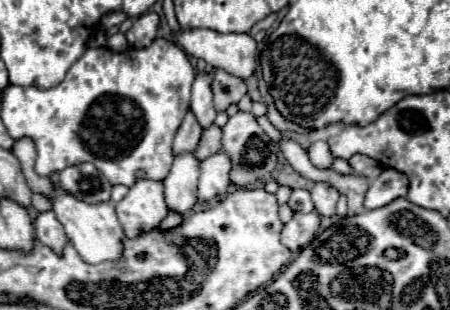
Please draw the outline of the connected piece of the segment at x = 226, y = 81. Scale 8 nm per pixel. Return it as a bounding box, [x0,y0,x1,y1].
[212,70,246,112]

